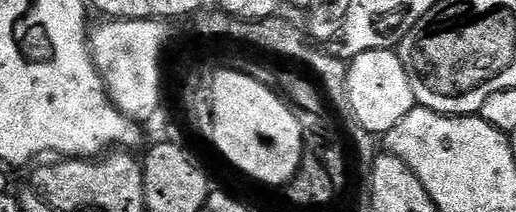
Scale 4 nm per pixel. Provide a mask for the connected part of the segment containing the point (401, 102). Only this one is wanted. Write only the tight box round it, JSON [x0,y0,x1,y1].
[346,48,416,134]

